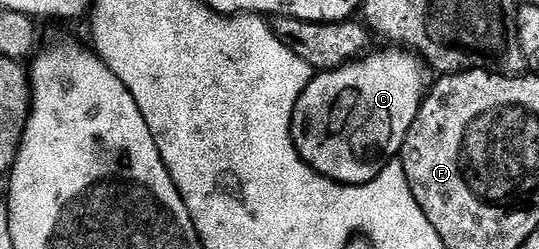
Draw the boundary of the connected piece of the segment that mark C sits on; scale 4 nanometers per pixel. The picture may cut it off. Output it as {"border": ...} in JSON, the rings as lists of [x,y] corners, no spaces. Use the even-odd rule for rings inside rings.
{"border":[[[389,46],[386,49],[386,52],[370,51],[368,54],[353,60],[350,64],[345,64],[342,68],[332,68],[330,72],[317,72],[313,81],[303,90],[303,94],[293,111],[290,132],[293,135],[293,144],[297,147],[297,153],[301,155],[303,162],[310,164],[319,175],[326,176],[337,184],[366,184],[371,182],[388,166],[390,160],[398,159],[403,142],[407,138],[407,130],[411,130],[411,122],[415,122],[415,118],[421,109],[421,101],[425,98],[427,91],[427,83],[425,84],[426,65],[408,50],[402,50],[397,46]]]}

